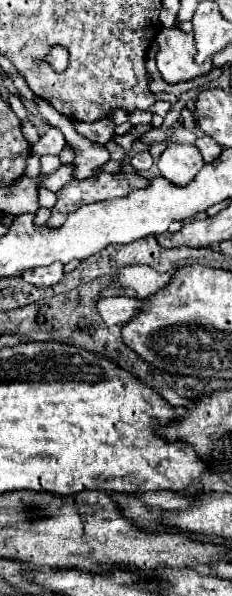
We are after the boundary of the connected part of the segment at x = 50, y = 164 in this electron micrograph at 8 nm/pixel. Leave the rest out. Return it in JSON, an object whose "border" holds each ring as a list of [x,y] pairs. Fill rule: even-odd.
{"border":[[[44,155],[42,157],[42,175],[52,175],[60,167],[60,159],[54,155]]]}

